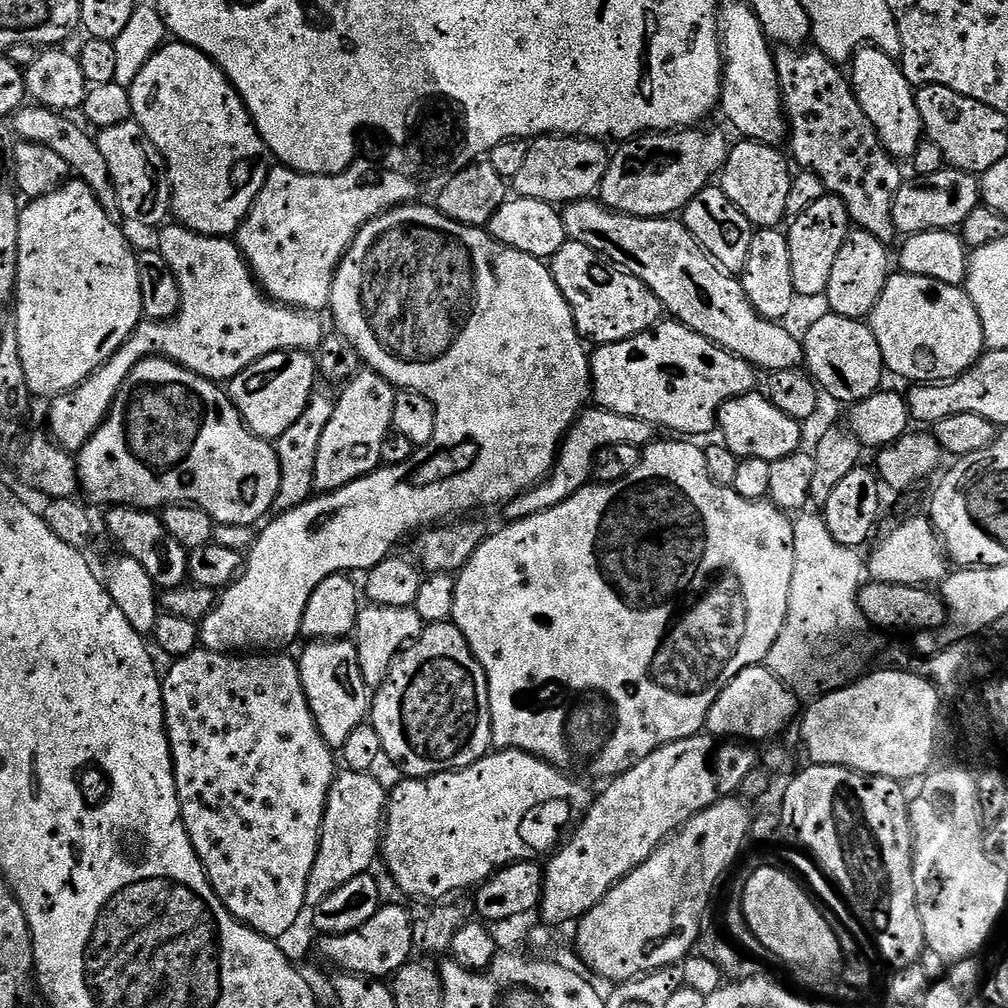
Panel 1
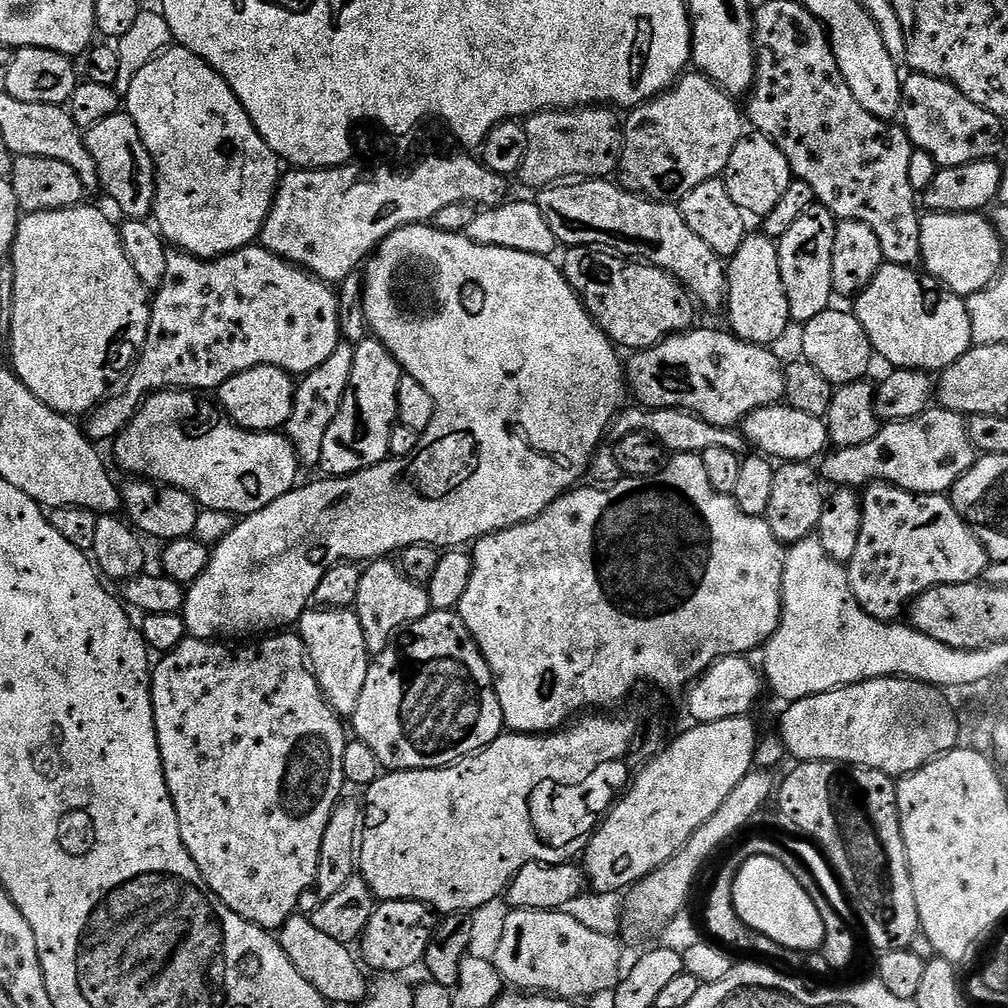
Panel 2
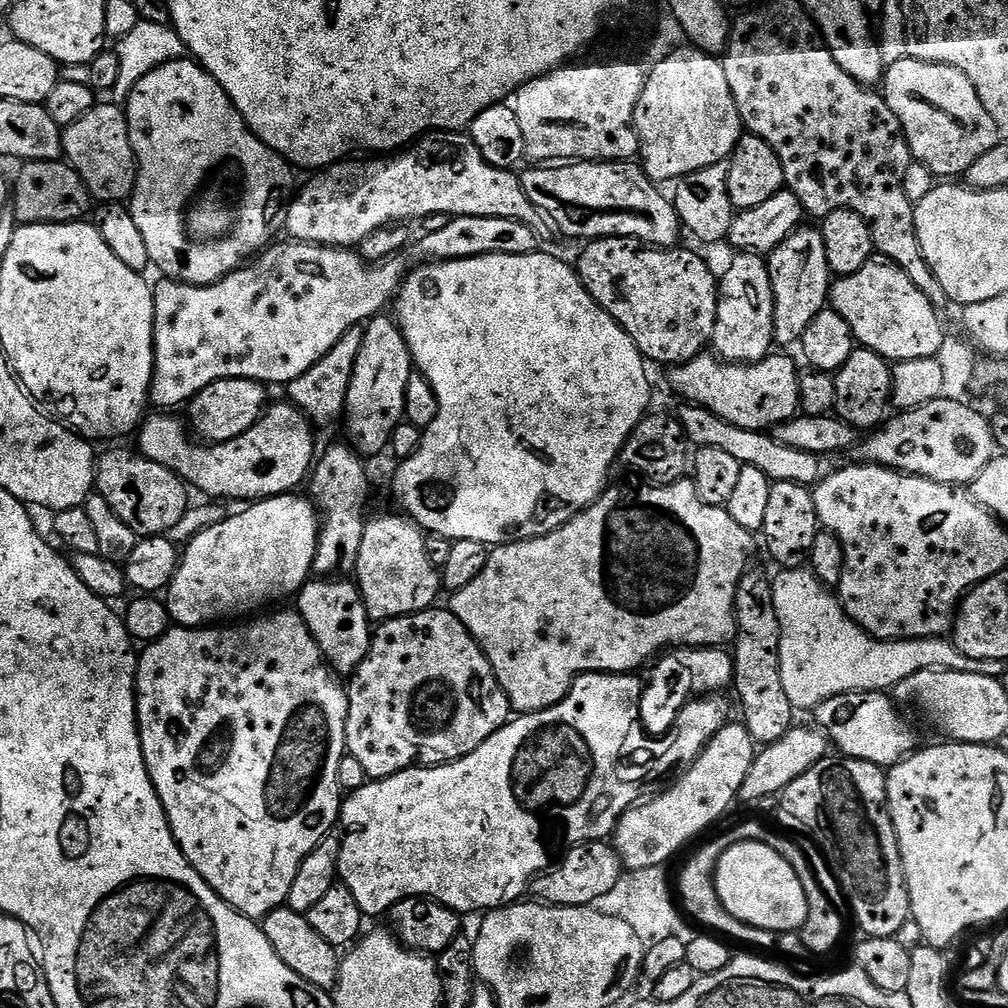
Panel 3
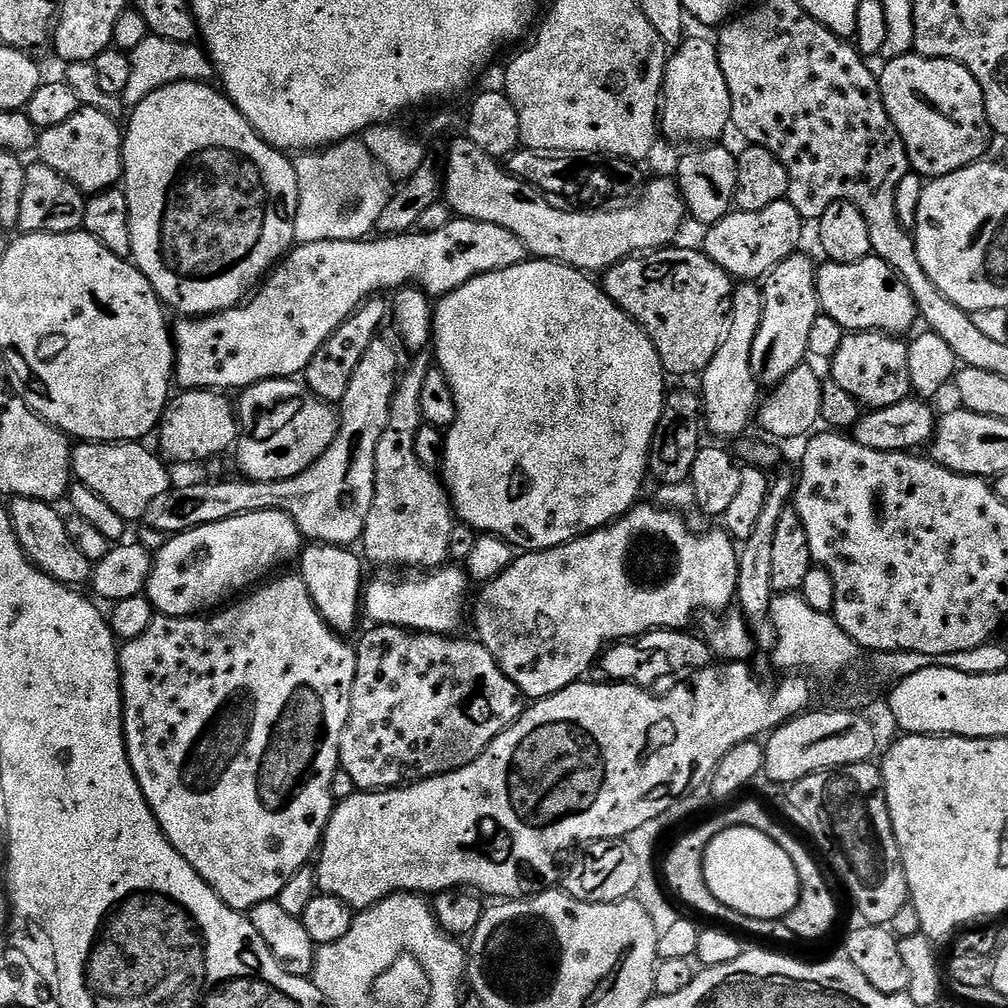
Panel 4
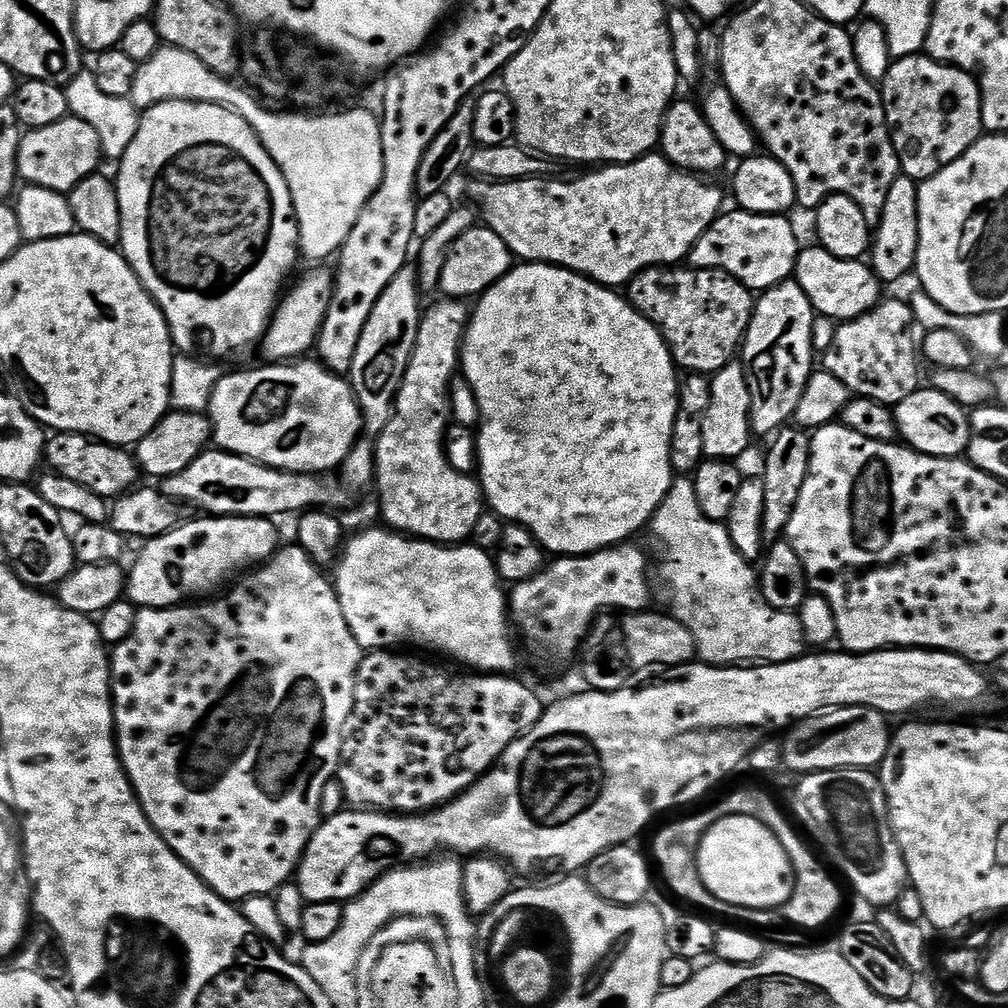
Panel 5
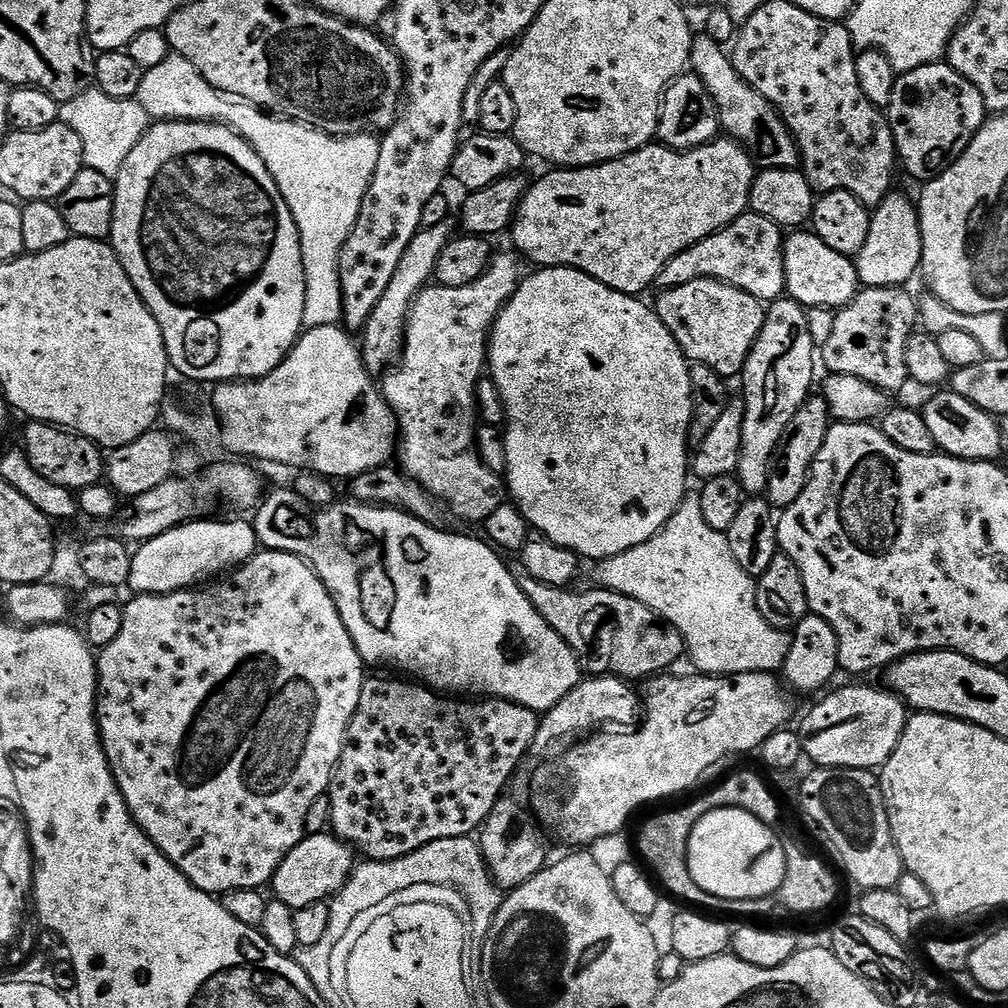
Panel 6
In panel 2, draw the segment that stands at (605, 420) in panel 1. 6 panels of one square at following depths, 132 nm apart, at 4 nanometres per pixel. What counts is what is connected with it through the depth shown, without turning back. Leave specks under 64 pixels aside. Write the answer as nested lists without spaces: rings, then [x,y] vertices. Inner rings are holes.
[[[625,407],[620,415],[612,421],[610,432],[613,437],[629,436],[635,432],[649,432],[664,447],[665,453],[677,456],[682,454],[699,456],[700,453],[710,450],[714,446],[725,450],[734,450],[738,453],[745,451],[746,441],[736,428],[719,428],[706,422],[701,416],[696,416],[692,412],[684,412],[680,408],[635,407]]]

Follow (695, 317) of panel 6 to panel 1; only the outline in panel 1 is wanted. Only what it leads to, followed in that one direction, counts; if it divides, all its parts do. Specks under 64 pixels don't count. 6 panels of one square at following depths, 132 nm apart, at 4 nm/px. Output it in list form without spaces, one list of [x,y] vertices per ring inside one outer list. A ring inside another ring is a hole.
[[[567,240],[562,246],[562,250],[558,250],[558,254],[552,257],[550,267],[558,290],[562,290],[562,294],[570,306],[576,323],[576,332],[581,340],[589,345],[599,346],[610,342],[622,342],[626,338],[634,338],[638,334],[650,330],[655,324],[661,323],[662,305],[660,299],[650,290],[650,286],[646,286],[637,276],[631,276],[620,265],[612,263],[590,246],[577,240]]]

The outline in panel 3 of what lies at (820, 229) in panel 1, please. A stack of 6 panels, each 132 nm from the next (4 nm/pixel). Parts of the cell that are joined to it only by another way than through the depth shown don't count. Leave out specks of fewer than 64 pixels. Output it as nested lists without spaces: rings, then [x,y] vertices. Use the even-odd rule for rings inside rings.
[[[801,226],[787,236],[767,257],[768,273],[774,290],[775,343],[792,344],[803,341],[804,331],[830,300],[834,277],[826,262],[826,242],[820,228]]]

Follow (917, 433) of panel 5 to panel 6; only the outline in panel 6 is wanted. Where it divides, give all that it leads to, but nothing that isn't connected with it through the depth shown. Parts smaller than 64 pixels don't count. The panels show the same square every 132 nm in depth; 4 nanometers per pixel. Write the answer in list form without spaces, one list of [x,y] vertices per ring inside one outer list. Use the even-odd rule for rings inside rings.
[[[940,390],[922,405],[926,426],[934,434],[934,442],[941,453],[957,456],[959,460],[999,461],[1000,451],[1004,448],[1004,436],[1000,433],[997,417],[983,412],[974,402],[966,402],[950,390]]]

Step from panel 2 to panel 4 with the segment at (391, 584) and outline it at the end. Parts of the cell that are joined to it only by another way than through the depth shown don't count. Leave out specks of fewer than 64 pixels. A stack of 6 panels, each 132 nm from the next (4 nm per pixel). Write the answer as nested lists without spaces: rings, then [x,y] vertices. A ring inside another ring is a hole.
[[[417,355],[416,364],[409,366],[408,373],[406,368],[399,377],[386,430],[378,438],[376,493],[366,518],[362,556],[369,565],[377,564],[380,568],[439,570],[450,560],[450,534],[454,527],[452,502],[441,477],[433,469],[422,466],[416,457],[418,430],[424,423],[420,399],[424,397],[424,383],[430,371],[426,357]]]

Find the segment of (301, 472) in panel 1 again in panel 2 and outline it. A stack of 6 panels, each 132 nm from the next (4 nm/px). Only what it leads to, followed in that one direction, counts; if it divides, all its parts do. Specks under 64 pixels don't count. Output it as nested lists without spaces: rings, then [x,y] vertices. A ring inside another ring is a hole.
[[[342,342],[312,372],[305,372],[299,377],[294,394],[294,406],[286,425],[288,441],[294,446],[296,457],[300,459],[305,469],[316,468],[322,458],[322,442],[326,442],[326,430],[330,430],[330,422],[338,418],[338,410],[344,401],[346,390],[350,386],[350,374],[354,370],[353,345]]]

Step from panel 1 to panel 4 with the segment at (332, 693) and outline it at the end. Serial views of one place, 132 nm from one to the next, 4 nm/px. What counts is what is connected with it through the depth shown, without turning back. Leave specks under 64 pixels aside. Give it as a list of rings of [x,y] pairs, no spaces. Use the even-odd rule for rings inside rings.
[[[309,543],[298,557],[298,575],[306,582],[314,606],[327,624],[341,634],[349,634],[362,620],[362,593],[366,587],[366,564],[351,547],[339,548],[333,544]]]

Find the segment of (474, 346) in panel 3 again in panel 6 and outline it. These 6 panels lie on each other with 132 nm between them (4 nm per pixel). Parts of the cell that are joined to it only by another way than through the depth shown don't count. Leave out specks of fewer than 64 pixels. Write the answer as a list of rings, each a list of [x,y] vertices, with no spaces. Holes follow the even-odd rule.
[[[540,268],[536,270],[533,276],[528,274],[521,279],[520,285],[516,288],[516,293],[509,298],[496,315],[492,333],[488,336],[488,362],[486,368],[490,373],[494,386],[498,386],[498,394],[502,394],[502,402],[504,403],[506,427],[503,429],[503,434],[506,442],[507,495],[510,497],[511,503],[516,505],[516,509],[528,519],[529,525],[539,535],[545,536],[547,540],[558,546],[566,546],[566,550],[576,553],[581,558],[587,558],[587,556],[592,556],[591,558],[617,556],[642,542],[646,542],[654,534],[658,534],[658,530],[662,530],[662,526],[672,517],[674,510],[678,510],[678,506],[684,501],[686,495],[684,487],[687,486],[688,480],[690,481],[690,445],[688,443],[688,431],[692,421],[692,387],[690,386],[690,370],[688,369],[690,361],[678,346],[678,342],[674,342],[674,334],[670,334],[670,330],[666,330],[666,326],[662,326],[662,318],[658,318],[655,307],[648,305],[647,308],[642,301],[643,299],[622,294],[618,290],[590,278],[590,274],[579,272],[573,268]]]

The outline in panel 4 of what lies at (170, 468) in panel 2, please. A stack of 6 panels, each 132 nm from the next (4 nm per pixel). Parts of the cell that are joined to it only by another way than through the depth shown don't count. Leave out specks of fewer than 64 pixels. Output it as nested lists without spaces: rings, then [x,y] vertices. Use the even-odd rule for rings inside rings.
[[[296,378],[283,380],[263,380],[260,384],[252,385],[252,420],[246,431],[235,445],[236,460],[245,477],[250,480],[274,482],[282,478],[294,478],[305,472],[323,452],[330,447],[336,437],[338,427],[338,412],[331,404],[320,400],[308,389],[307,383]]]

